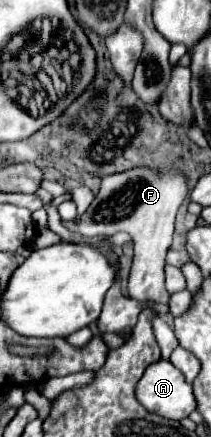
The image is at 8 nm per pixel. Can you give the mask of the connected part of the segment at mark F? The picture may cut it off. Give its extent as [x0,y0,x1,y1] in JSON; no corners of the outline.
[62,168,186,303]

